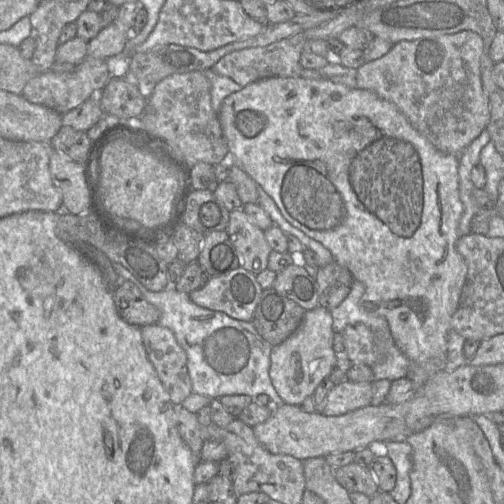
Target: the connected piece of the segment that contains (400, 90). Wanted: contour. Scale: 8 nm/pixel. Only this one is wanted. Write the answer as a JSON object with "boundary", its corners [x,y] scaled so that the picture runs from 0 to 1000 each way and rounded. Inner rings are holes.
{"boundary":[[[933,60],[794,81],[756,115],[716,129],[706,169],[780,204],[865,296],[913,310],[972,238],[972,206],[952,143],[956,103],[956,73]]]}

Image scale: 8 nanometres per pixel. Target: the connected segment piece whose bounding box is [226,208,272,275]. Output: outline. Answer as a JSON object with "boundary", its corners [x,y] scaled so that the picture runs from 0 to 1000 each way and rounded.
{"boundary":[[[480,413],[456,419],[448,458],[480,532],[504,546],[532,532],[532,510],[540,492],[526,472],[524,458],[494,437]]]}

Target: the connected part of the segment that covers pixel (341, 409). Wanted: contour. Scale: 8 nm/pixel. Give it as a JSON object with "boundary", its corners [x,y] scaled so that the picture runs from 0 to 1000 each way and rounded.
{"boundary":[[[681,752],[665,760],[663,768],[651,778],[637,808],[637,819],[647,825],[681,823],[730,806],[736,800],[736,788],[736,758],[698,758]]]}

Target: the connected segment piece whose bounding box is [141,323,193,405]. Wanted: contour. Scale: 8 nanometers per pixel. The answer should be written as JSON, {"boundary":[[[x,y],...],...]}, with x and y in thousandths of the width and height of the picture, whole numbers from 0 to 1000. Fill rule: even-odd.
{"boundary":[[[313,641],[282,647],[280,667],[294,712],[341,800],[359,802],[383,778],[367,694],[341,655]]]}

